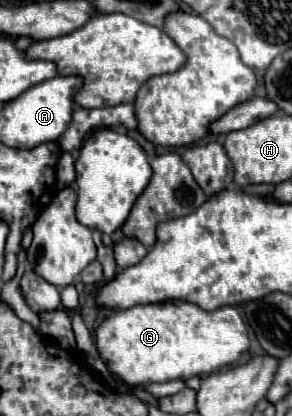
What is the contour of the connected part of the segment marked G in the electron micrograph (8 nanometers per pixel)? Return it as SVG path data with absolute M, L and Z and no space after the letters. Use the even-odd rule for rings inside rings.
M161 302L111 312L97 328L97 350L105 366L128 386L187 380L231 366L249 348L247 326L233 306L205 312L189 302Z

